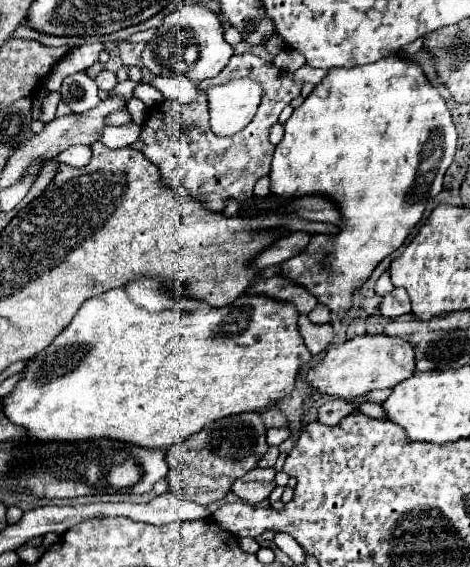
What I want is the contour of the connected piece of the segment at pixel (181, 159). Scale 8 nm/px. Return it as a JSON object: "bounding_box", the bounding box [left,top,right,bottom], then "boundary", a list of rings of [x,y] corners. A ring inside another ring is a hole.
{"bounding_box":[142,54,302,212],"boundary":[[[240,54],[234,56],[226,70],[222,70],[218,76],[210,80],[200,82],[200,96],[198,100],[190,104],[180,104],[180,102],[162,102],[158,104],[146,118],[144,130],[142,130],[142,140],[144,140],[144,154],[150,162],[154,162],[162,174],[162,180],[170,186],[180,186],[186,190],[190,196],[200,198],[202,202],[208,204],[210,210],[218,212],[224,210],[224,200],[226,198],[238,198],[246,200],[252,196],[254,184],[260,176],[270,172],[270,162],[274,154],[274,146],[268,140],[268,128],[278,120],[280,112],[284,106],[290,104],[292,98],[300,94],[302,84],[290,82],[288,72],[278,70],[272,62],[266,62],[262,58],[256,58],[254,54]],[[238,78],[252,78],[256,80],[264,94],[262,102],[258,106],[256,116],[252,122],[238,134],[234,136],[216,136],[210,130],[208,122],[208,98],[206,90],[220,86],[230,80]],[[180,118],[192,118],[194,128],[180,130]]]}

